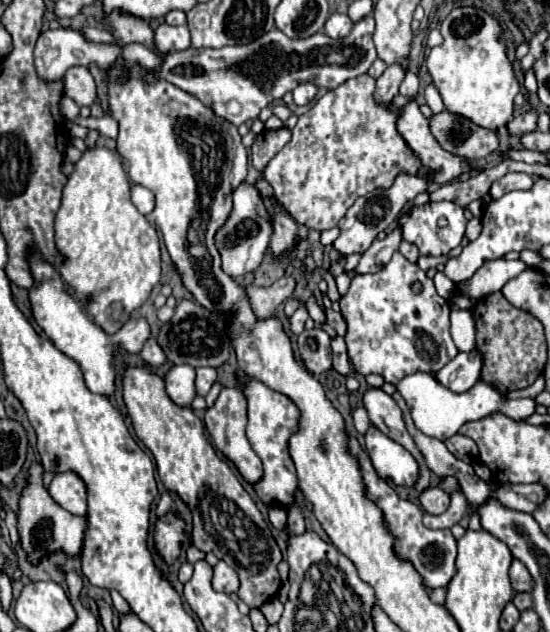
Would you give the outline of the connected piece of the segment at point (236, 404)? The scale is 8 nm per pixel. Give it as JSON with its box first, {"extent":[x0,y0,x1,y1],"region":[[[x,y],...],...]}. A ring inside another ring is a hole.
{"extent":[205,387,263,485],"region":[[[225,387],[221,389],[215,405],[207,409],[205,413],[205,425],[207,431],[215,443],[215,447],[229,459],[233,465],[239,469],[243,479],[251,485],[255,485],[259,479],[263,479],[263,463],[257,457],[257,453],[251,449],[247,437],[245,437],[245,425],[247,425],[247,401],[243,399],[241,391],[235,387]]]}

